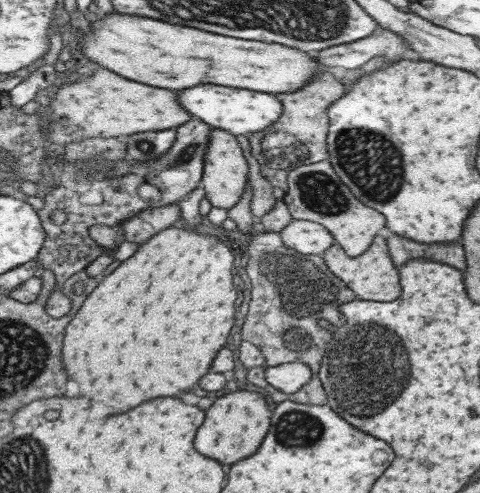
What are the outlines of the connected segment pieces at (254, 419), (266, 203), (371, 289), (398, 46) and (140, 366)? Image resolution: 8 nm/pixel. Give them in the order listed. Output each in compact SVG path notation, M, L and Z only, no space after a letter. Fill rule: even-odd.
M237 389L219 398L211 410L207 412L205 426L197 434L197 450L205 454L207 458L217 458L225 464L235 464L239 460L245 460L261 448L267 430L271 428L271 408L267 400L260 393Z
M236 135L236 137L249 161L249 178L255 192L253 199L251 199L251 211L255 216L263 218L276 205L275 186L267 179L267 176L261 173L261 163L252 153L249 137L247 135Z
M375 236L367 248L367 252L361 253L359 257L350 257L344 253L339 244L333 242L327 250L321 254L327 267L337 278L342 279L356 294L356 298L363 301L375 303L391 302L399 298L399 282L397 282L397 270L387 254L387 244L383 236Z
M377 26L365 38L359 41L346 42L329 46L328 49L313 52L320 66L339 66L339 68L357 68L371 58L383 58L384 62L393 64L411 55L407 43L393 31Z
M174 225L173 227L162 230L159 234L151 237L147 242L141 244L135 256L125 260L113 274L103 278L99 286L86 298L82 304L81 310L75 315L74 320L68 324L67 336L65 336L65 348L63 348L63 362L65 370L71 372L71 380L77 380L81 386L81 396L87 396L95 406L93 414L97 418L109 418L113 414L123 414L129 412L135 406L141 406L143 402L155 400L155 398L175 398L179 394L191 392L203 376L211 372L213 360L223 350L223 346L229 342L231 330L235 326L235 314L237 314L237 292L233 284L233 262L235 256L233 252L219 240L219 238L209 235L200 234L188 227Z

